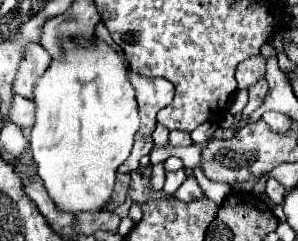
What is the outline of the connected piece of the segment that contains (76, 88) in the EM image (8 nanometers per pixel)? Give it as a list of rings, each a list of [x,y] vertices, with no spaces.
[[[77,36],[63,38],[61,46],[61,58],[51,60],[49,68],[33,88],[31,100],[35,104],[35,124],[29,134],[29,144],[37,164],[37,174],[57,210],[71,214],[97,212],[111,200],[115,172],[127,160],[133,148],[133,136],[139,130],[135,90],[129,82],[127,60],[97,36],[93,36],[93,42]]]

